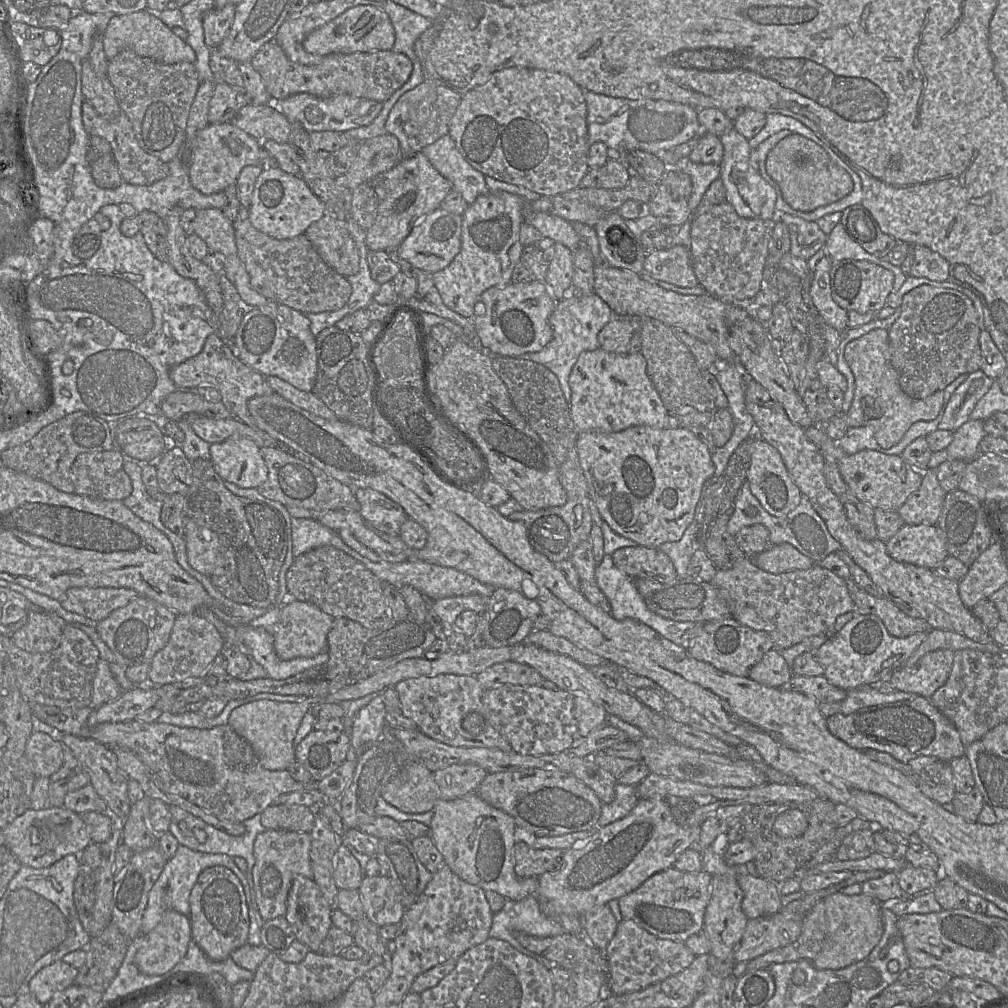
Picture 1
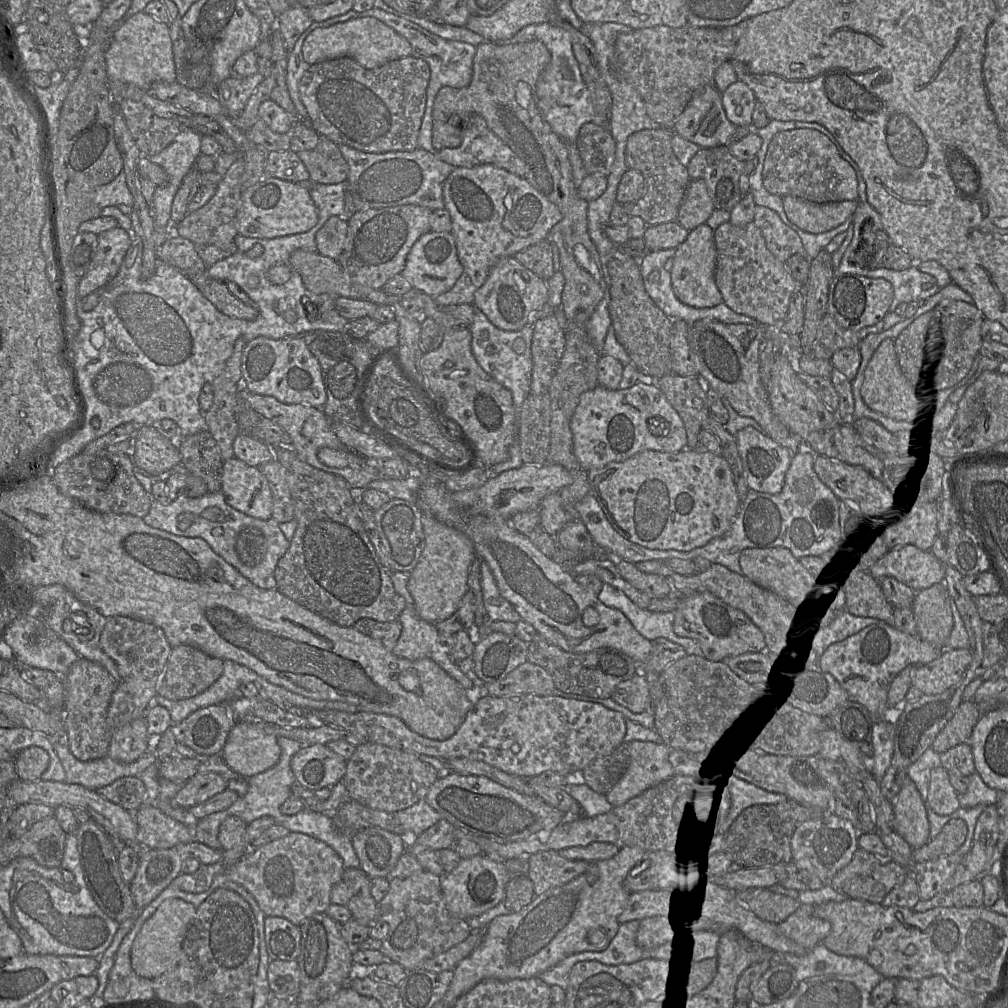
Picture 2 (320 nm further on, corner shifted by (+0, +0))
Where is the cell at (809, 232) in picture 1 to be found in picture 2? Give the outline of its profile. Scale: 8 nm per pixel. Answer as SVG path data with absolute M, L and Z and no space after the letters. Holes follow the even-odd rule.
M756 205L754 221L761 230L768 250L782 263L795 254L805 255L799 235L770 208Z

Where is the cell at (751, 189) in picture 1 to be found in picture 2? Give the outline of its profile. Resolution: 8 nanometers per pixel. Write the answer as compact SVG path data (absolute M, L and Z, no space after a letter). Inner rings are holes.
M737 80L721 95L728 120L736 127L750 126L756 105L754 92L744 82Z

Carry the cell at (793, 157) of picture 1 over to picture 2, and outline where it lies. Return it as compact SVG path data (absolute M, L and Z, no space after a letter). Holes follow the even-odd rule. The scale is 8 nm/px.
M795 196L782 197L788 219L805 232L820 234L844 223L854 215L857 201L817 204Z

